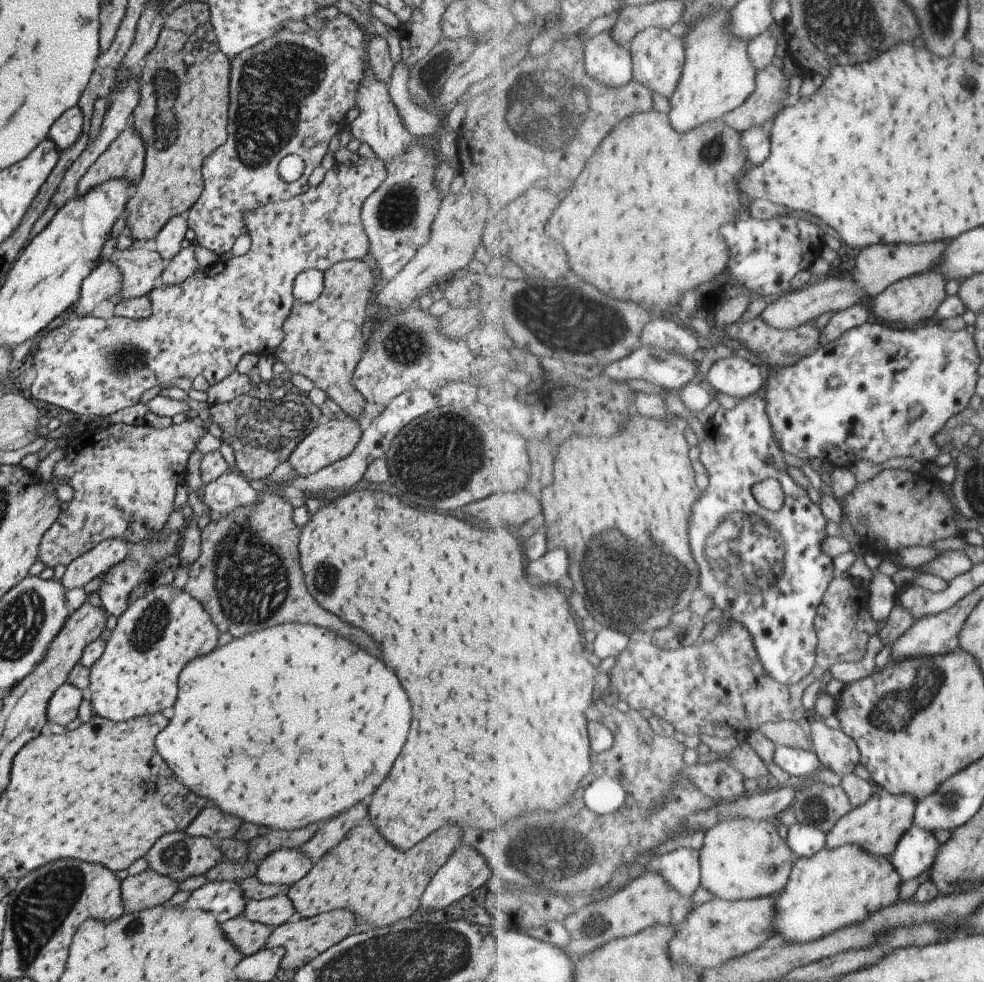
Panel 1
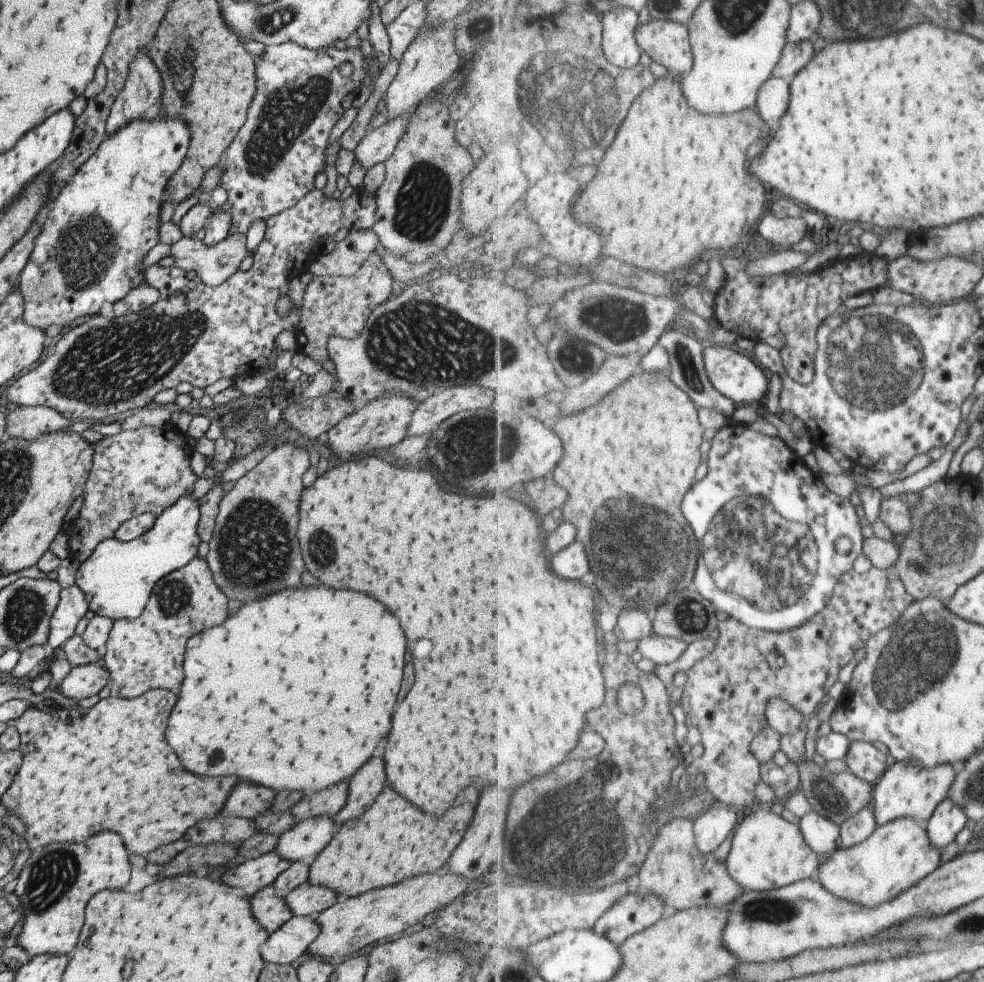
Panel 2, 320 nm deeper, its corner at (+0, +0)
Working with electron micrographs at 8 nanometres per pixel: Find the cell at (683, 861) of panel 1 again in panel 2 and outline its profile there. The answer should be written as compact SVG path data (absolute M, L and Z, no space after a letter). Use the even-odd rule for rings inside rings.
M716 803L694 819L698 847L709 854L717 850L729 838L729 834L736 830L742 815L723 803Z

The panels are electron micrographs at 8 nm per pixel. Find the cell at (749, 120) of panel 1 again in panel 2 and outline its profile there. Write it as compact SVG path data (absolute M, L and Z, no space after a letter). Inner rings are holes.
M810 39L798 43L789 43L784 48L784 54L773 75L784 78L790 77L793 80L796 74L811 62L814 56L815 46Z

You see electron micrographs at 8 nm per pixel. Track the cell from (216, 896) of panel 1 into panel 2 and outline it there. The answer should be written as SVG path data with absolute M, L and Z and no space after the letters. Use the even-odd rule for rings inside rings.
M274 850L255 859L248 859L239 866L231 867L229 873L219 879L229 887L239 888L251 898L255 893L273 882L290 866Z

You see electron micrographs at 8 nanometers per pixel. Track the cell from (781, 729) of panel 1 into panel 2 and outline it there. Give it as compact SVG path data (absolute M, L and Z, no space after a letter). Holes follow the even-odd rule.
M781 697L771 698L766 706L769 726L782 735L790 735L805 725L808 718L799 712L788 700Z

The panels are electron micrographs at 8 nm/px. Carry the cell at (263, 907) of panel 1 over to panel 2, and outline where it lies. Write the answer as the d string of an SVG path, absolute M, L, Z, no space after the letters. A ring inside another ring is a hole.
M311 884L296 887L283 900L294 917L309 916L313 918L337 902L333 890L325 888L323 885Z

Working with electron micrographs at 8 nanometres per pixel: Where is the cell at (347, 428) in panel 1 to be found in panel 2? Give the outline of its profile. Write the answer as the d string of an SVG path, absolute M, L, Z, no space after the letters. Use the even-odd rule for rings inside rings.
M406 394L388 395L371 400L363 408L359 408L358 412L351 412L349 416L345 416L327 432L327 446L333 456L343 460L350 460L356 454L371 454L377 448L391 448L405 438L407 424L411 420L411 412L417 408L417 404L418 402Z

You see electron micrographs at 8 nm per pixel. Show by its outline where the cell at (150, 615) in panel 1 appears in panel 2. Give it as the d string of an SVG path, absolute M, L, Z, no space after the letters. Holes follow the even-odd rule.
M194 557L186 566L157 580L141 614L133 620L115 620L109 630L104 645L103 668L109 680L117 685L117 696L131 699L159 688L177 690L183 681L182 663L187 640L199 632L205 632L207 628L221 624L228 616L227 602L225 594L217 590L217 586L213 584L211 572L207 569L203 558Z

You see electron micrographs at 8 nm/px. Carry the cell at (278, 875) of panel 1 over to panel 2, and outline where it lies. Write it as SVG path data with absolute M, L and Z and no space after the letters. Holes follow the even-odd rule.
M326 815L297 821L279 836L274 851L290 864L302 860L309 862L331 841L335 829L332 818Z

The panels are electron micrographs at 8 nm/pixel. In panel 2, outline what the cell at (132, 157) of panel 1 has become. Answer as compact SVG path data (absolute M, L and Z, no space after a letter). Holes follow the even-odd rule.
M147 47L144 50L139 50L136 54L137 56L133 58L133 62L129 64L129 72L124 88L119 92L108 112L105 122L106 136L111 136L113 132L117 132L117 128L129 124L131 120L155 120L157 115L161 113L161 88L163 86L161 86L159 70L155 68L151 58L147 56Z

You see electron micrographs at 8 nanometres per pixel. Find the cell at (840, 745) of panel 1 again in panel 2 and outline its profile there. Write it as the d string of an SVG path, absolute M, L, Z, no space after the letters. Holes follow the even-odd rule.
M853 741L845 762L849 770L875 786L892 763L892 758L870 742Z

